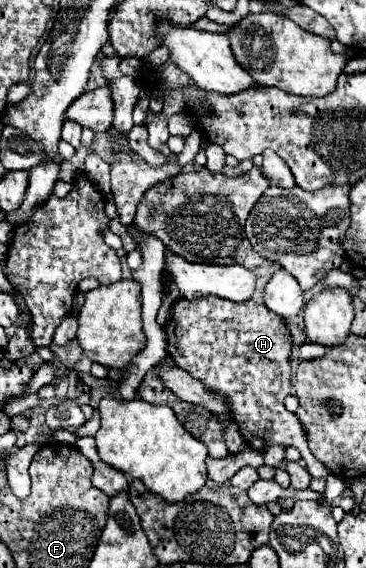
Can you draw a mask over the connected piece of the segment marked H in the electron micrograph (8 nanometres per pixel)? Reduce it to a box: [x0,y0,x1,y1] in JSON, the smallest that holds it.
[165,296,329,478]

